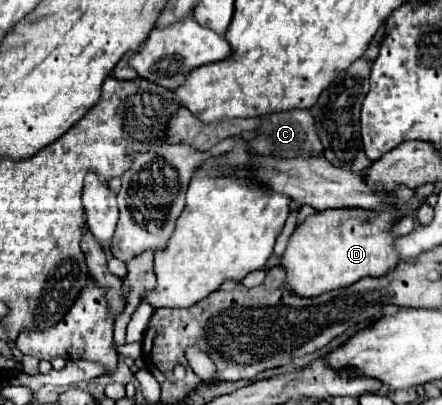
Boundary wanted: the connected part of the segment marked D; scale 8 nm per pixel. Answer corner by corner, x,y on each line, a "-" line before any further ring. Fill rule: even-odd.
328,209
324,213
316,213
308,217
298,229
294,229
280,261
280,267
284,267
286,271
286,287
302,297
316,297
332,289
348,287
364,277
388,275
388,271
400,263
400,259
396,259
396,245
394,245
396,235
392,233
392,227
394,227
392,215
376,215
372,211
368,213
368,211
350,211
350,209
346,211

